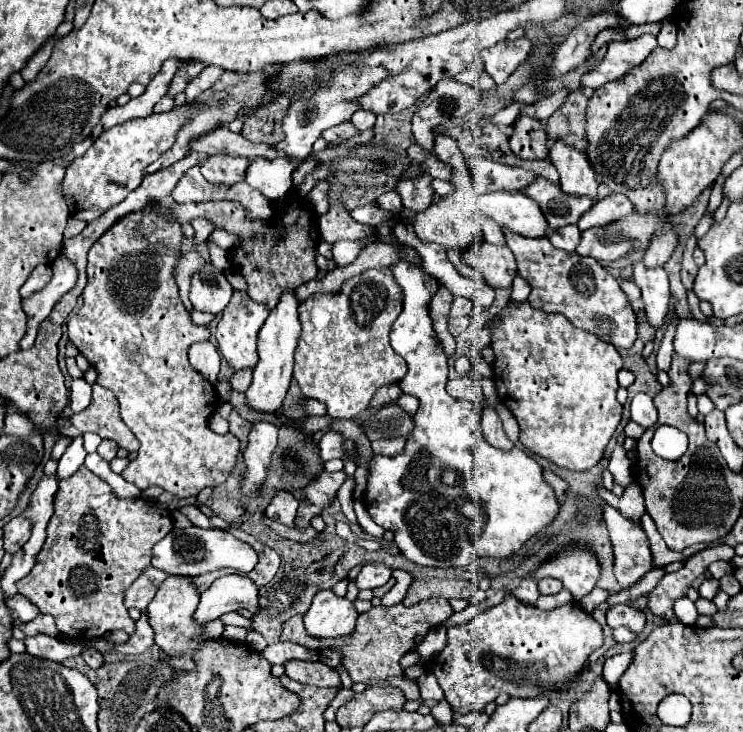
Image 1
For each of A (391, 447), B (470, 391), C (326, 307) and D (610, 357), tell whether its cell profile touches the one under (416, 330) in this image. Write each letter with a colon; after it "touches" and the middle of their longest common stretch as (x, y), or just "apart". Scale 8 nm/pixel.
A: touches (394, 455)
B: touches (459, 398)
C: touches (394, 322)
D: touches (525, 449)

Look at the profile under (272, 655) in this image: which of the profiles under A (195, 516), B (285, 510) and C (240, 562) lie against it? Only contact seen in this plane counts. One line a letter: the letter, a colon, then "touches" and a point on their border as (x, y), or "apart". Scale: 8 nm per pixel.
A: apart
B: apart
C: apart

